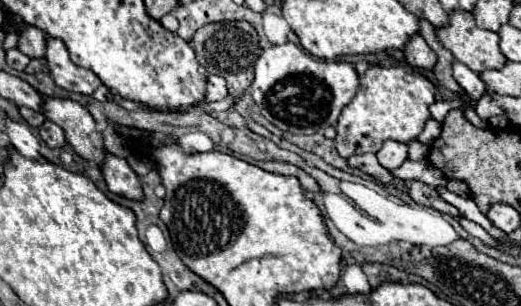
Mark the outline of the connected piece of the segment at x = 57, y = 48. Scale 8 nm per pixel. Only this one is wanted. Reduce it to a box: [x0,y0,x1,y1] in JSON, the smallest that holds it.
[46,35,102,95]

